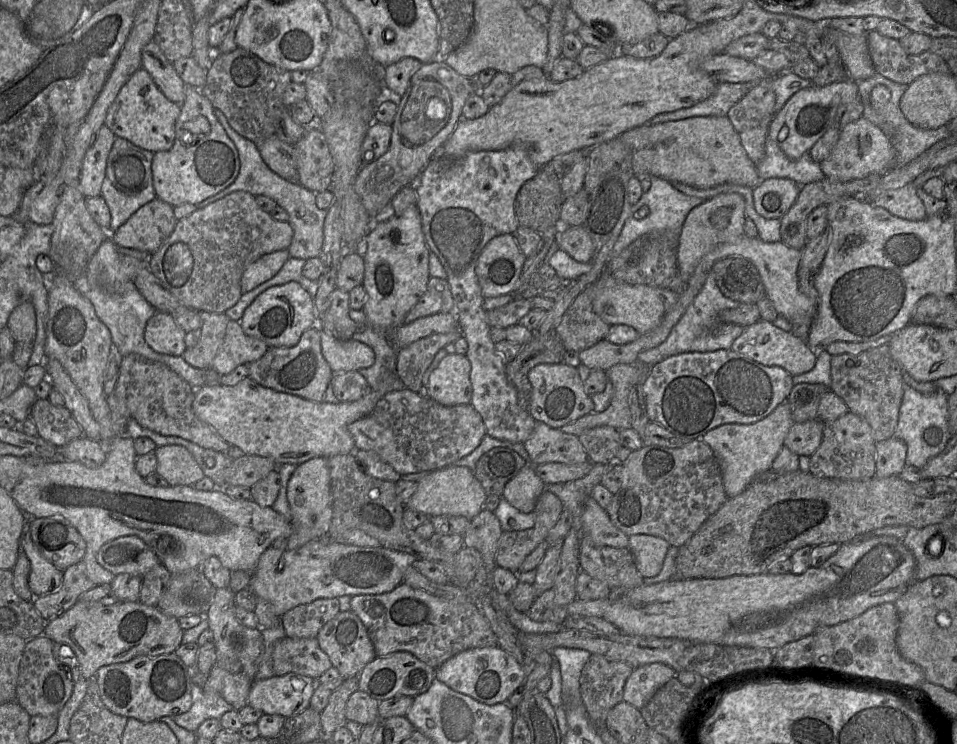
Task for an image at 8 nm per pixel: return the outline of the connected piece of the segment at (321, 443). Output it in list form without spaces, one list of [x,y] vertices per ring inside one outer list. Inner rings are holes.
[[[385,370],[378,389],[353,402],[314,402],[264,387],[249,376],[234,386],[204,385],[194,389],[196,416],[243,454],[273,459],[278,464],[301,464],[312,458],[354,454],[355,441],[348,426],[372,413],[378,401],[391,391],[406,388],[397,371]]]

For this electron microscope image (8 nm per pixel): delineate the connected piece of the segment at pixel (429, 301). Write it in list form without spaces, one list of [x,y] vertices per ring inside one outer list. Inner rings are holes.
[[[430,276],[426,292],[406,315],[404,324],[421,317],[454,312],[454,310],[455,301],[447,279]]]

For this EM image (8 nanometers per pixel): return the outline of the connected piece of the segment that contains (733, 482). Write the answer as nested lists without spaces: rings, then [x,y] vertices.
[[[785,401],[758,422],[724,424],[703,435],[701,439],[711,447],[718,459],[727,498],[739,495],[758,475],[771,469],[793,424],[790,406]]]

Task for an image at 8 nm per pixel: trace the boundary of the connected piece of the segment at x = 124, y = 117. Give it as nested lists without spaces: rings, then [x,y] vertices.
[[[144,68],[138,69],[124,84],[109,107],[104,125],[116,137],[127,139],[134,145],[152,152],[170,150],[175,139],[175,123],[181,107],[168,100]]]

